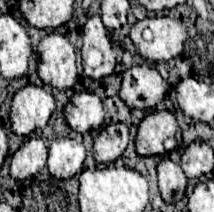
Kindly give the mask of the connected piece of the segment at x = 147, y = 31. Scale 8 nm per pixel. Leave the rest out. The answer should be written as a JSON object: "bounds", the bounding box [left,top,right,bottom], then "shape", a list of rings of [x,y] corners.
{"bounds":[130,16,188,62],"shape":[[[148,16],[132,26],[130,38],[144,60],[166,62],[182,54],[188,34],[176,18]]]}

